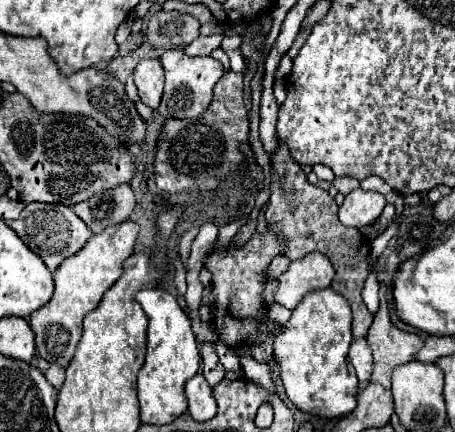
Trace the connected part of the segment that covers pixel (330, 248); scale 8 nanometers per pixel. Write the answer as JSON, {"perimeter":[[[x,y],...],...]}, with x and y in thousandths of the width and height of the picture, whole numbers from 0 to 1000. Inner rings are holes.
{"perimeter":[[[611,333],[611,347],[598,366],[598,449],[593,449],[589,481],[585,481],[585,509],[602,537],[633,551],[629,593],[637,602],[659,602],[686,583],[708,583],[725,597],[734,625],[738,625],[738,676],[765,694],[774,727],[778,727],[774,782],[778,787],[800,782],[818,750],[818,736],[822,736],[800,713],[796,690],[791,690],[796,657],[809,639],[813,560],[800,542],[791,542],[791,532],[747,519],[743,477],[738,477],[734,458],[716,440],[686,431],[677,421],[673,403],[637,366],[633,343],[624,333]]]}

